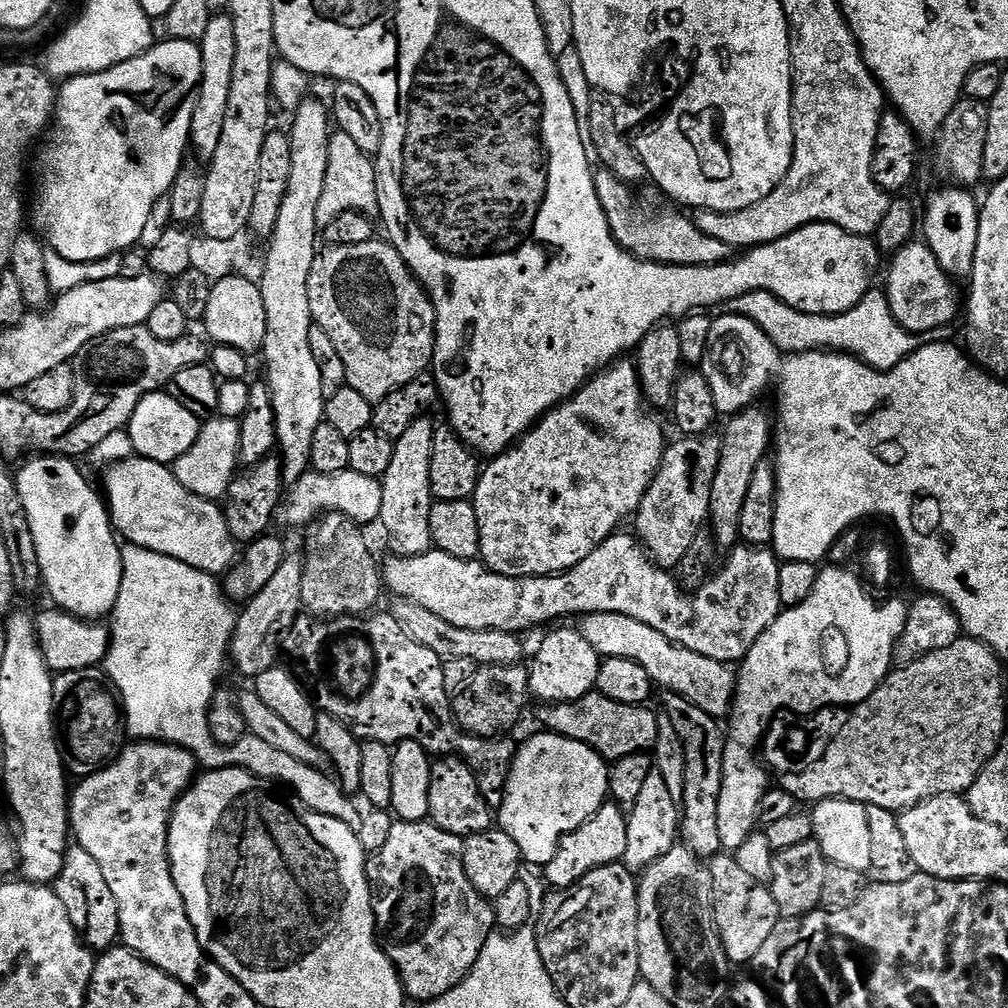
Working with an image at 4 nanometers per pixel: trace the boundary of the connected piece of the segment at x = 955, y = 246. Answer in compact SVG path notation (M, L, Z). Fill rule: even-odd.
M948 186L940 188L928 200L928 213L922 216L923 239L928 249L938 258L944 273L953 278L971 277L974 266L974 254L978 246L978 222L980 221L981 205L967 187Z

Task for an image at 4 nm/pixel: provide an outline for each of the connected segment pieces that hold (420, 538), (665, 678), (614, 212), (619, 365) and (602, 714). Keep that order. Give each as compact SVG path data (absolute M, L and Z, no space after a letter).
M422 418L395 440L394 458L390 470L382 477L382 510L379 523L388 531L388 540L393 544L395 555L420 556L433 547L430 534L430 510L434 497L430 490L430 450L434 424Z
M593 612L579 621L578 630L601 658L630 658L630 662L638 662L638 666L645 668L653 685L660 687L661 684L661 689L677 692L682 698L694 702L698 710L706 710L706 714L717 718L727 717L731 713L737 673L729 665L694 654L694 650L686 650L681 644L670 642L658 634L658 630L650 630L650 626L634 618L626 618L626 614Z
M600 170L595 173L595 177L598 200L602 202L606 218L610 222L610 230L624 251L636 259L678 266L714 266L733 259L733 245L698 230L691 215L683 216L680 212L651 212L632 197L633 189L614 174Z
M621 358L597 372L569 400L562 401L557 408L551 408L546 412L542 419L537 420L529 431L509 447L507 452L501 452L499 456L489 459L486 467L480 473L480 481L474 497L478 514L478 534L480 535L479 559L483 564L491 572L497 572L503 576L555 576L566 571L567 568L578 566L578 562L582 562L598 545L606 542L606 538L614 535L619 529L616 527L627 516L628 519L635 517L646 490L652 485L652 479L656 477L656 471L660 469L666 447L664 428L660 425L659 418L651 416L651 414L656 415L646 407L646 399L636 373L635 363L631 359Z
M593 690L577 700L544 706L541 709L540 720L544 723L541 725L547 731L589 744L605 761L627 761L655 749L660 720L651 712L651 707L614 702L601 692Z

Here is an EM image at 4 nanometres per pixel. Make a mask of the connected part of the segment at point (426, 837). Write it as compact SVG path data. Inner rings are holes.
M431 822L418 824L393 823L390 838L382 850L371 853L366 864L368 885L372 891L372 913L376 915L376 934L380 947L396 965L400 984L409 1001L437 1000L468 977L469 970L478 962L482 946L492 937L497 927L495 907L466 878L462 862L464 840L437 828Z

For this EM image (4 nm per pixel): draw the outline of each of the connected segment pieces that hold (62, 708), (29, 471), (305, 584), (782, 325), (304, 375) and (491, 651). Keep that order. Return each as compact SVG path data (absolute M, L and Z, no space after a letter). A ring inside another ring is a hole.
M99 667L83 668L82 670L70 670L69 672L61 672L53 679L52 693L54 694L54 718L56 719L56 741L60 743L60 757L64 760L65 769L73 777L83 778L85 776L92 776L95 772L100 771L106 764L111 764L117 756L120 755L122 749L126 744L126 717L120 699L120 693L117 692L116 687L112 684L109 673L101 670Z
M36 454L24 462L15 473L16 485L22 506L26 506L26 518L30 518L42 584L48 587L53 605L89 622L111 617L122 586L125 553L120 552L121 541L112 527L107 503L80 473L75 459Z
M326 512L316 517L307 525L308 537L304 540L304 577L302 578L302 598L300 599L303 611L313 612L316 618L335 618L338 616L364 616L371 613L372 608L380 600L382 592L382 568L372 557L368 549L368 540L364 537L365 529L341 512Z
M870 290L860 299L858 306L837 316L815 316L799 312L786 306L786 302L774 298L774 294L769 292L742 294L742 298L734 298L723 304L722 308L725 313L750 318L750 322L757 324L774 342L774 346L778 346L785 354L825 350L846 352L863 360L871 368L888 372L916 351L918 340L898 322L898 318L892 313L887 295L883 291L876 291Z
M305 99L295 109L292 120L292 153L290 154L290 186L286 186L286 198L282 198L282 210L278 210L278 226L267 241L268 254L265 259L265 278L260 286L260 293L266 302L266 342L262 349L264 364L268 367L266 383L272 391L274 402L274 418L276 419L276 443L278 459L284 465L285 485L291 486L302 478L310 468L310 446L314 446L314 430L325 423L324 402L322 394L322 374L318 374L318 362L314 362L314 353L310 351L310 330L314 327L310 314L310 298L308 297L308 279L310 266L316 260L318 251L318 198L322 198L322 185L326 182L326 166L330 162L330 112L320 100Z
M399 598L391 601L390 614L426 650L434 650L441 661L453 660L454 658L470 658L478 666L514 666L521 663L525 658L524 644L519 635L514 632L503 632L502 630L466 630L462 626L450 626L446 618L438 618L438 614L430 614L426 606L418 606L412 600Z

